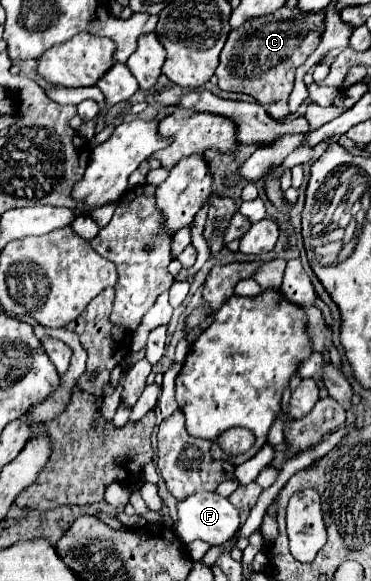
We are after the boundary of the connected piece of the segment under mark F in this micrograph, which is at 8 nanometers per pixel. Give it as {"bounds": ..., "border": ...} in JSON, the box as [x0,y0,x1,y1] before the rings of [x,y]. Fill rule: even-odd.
{"bounds":[174,493,240,545],"border":[[[196,493],[178,503],[178,521],[174,531],[186,545],[194,539],[202,539],[210,545],[222,545],[234,537],[238,527],[240,527],[240,511],[228,499],[216,493]]]}

